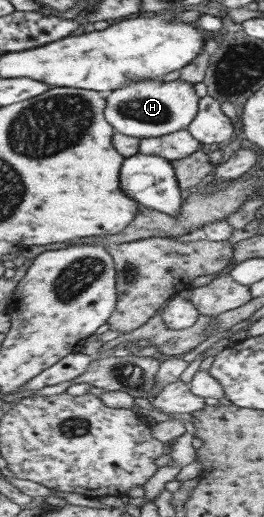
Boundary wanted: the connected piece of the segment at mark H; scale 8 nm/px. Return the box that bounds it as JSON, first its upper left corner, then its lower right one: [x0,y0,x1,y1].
[102,79,199,140]

